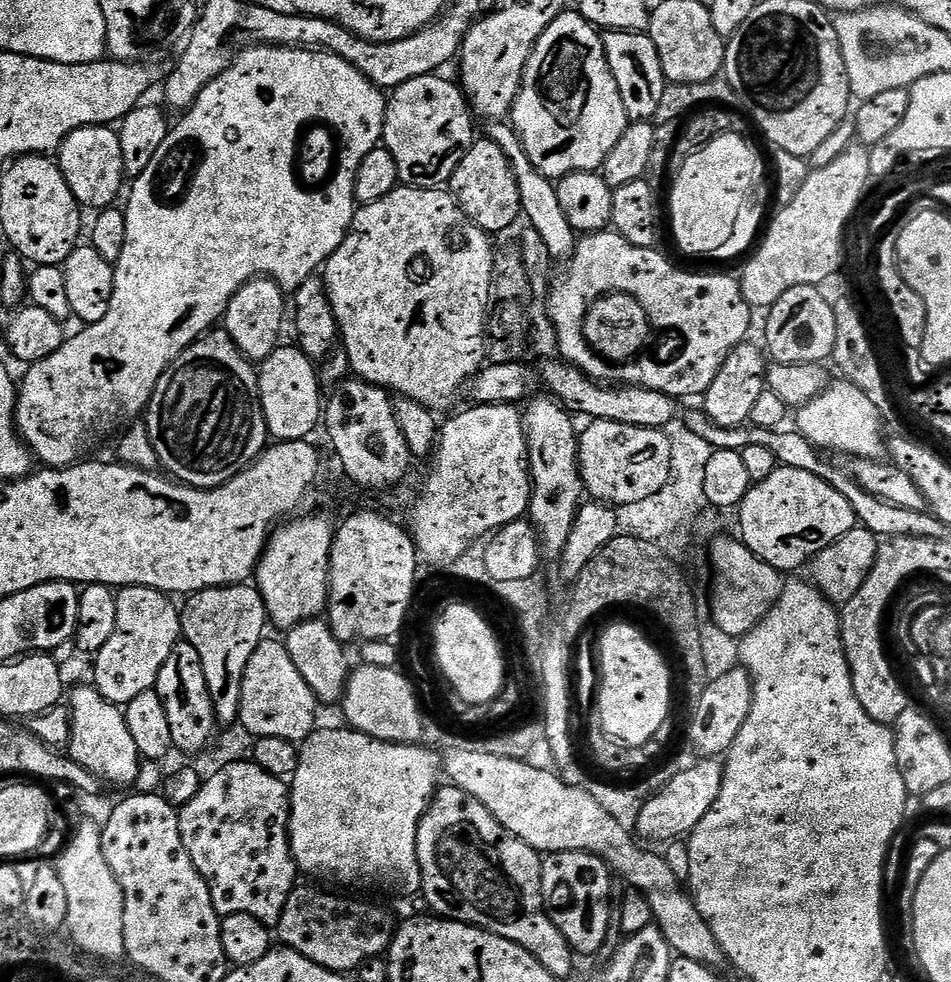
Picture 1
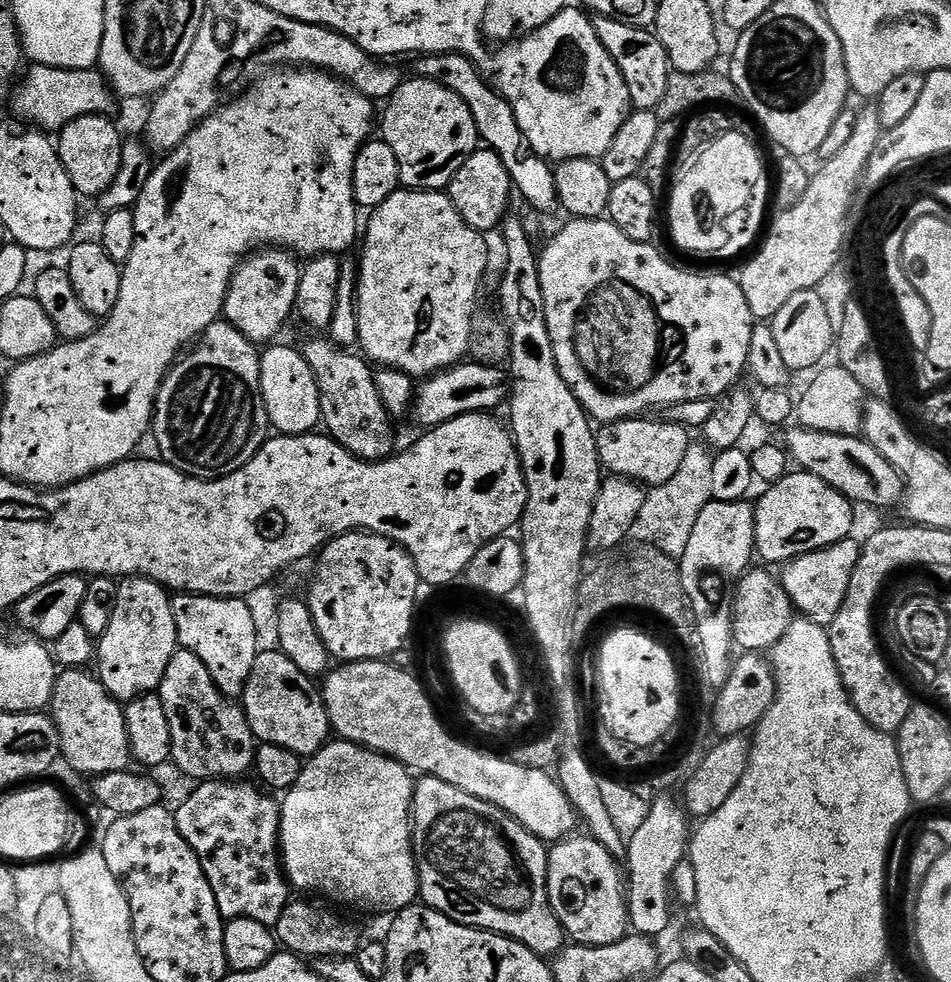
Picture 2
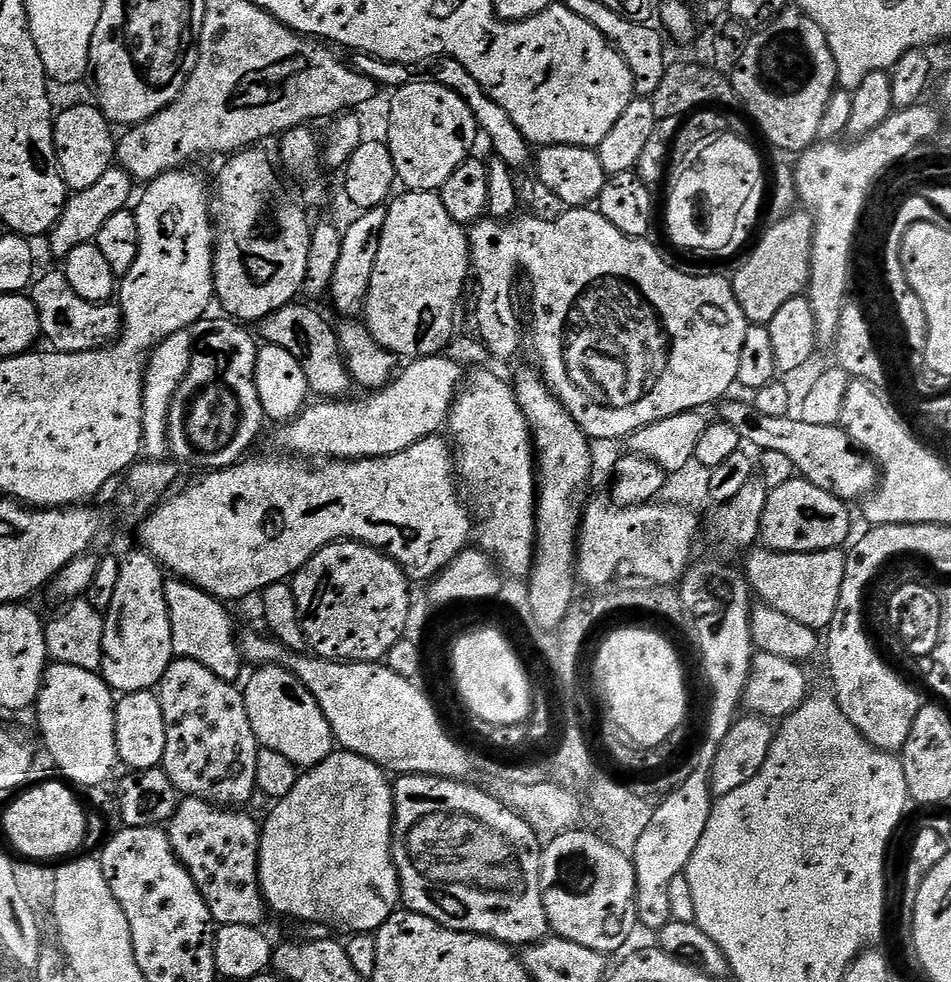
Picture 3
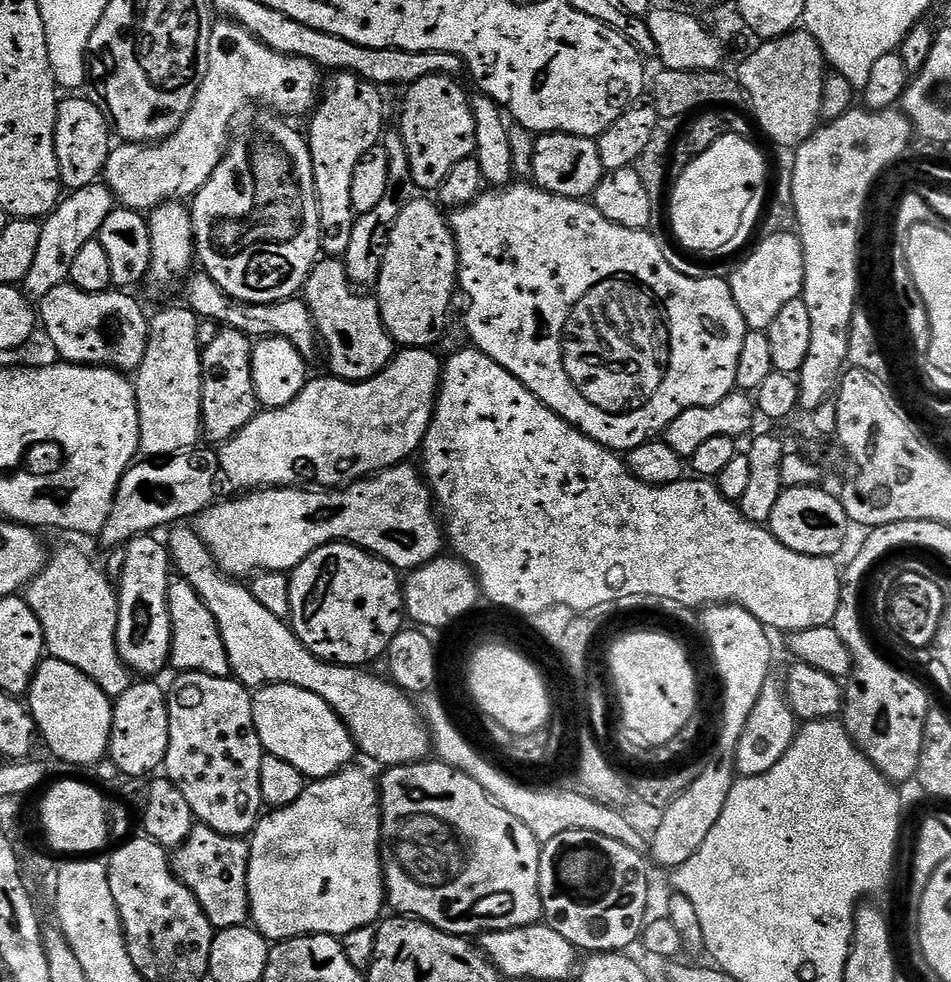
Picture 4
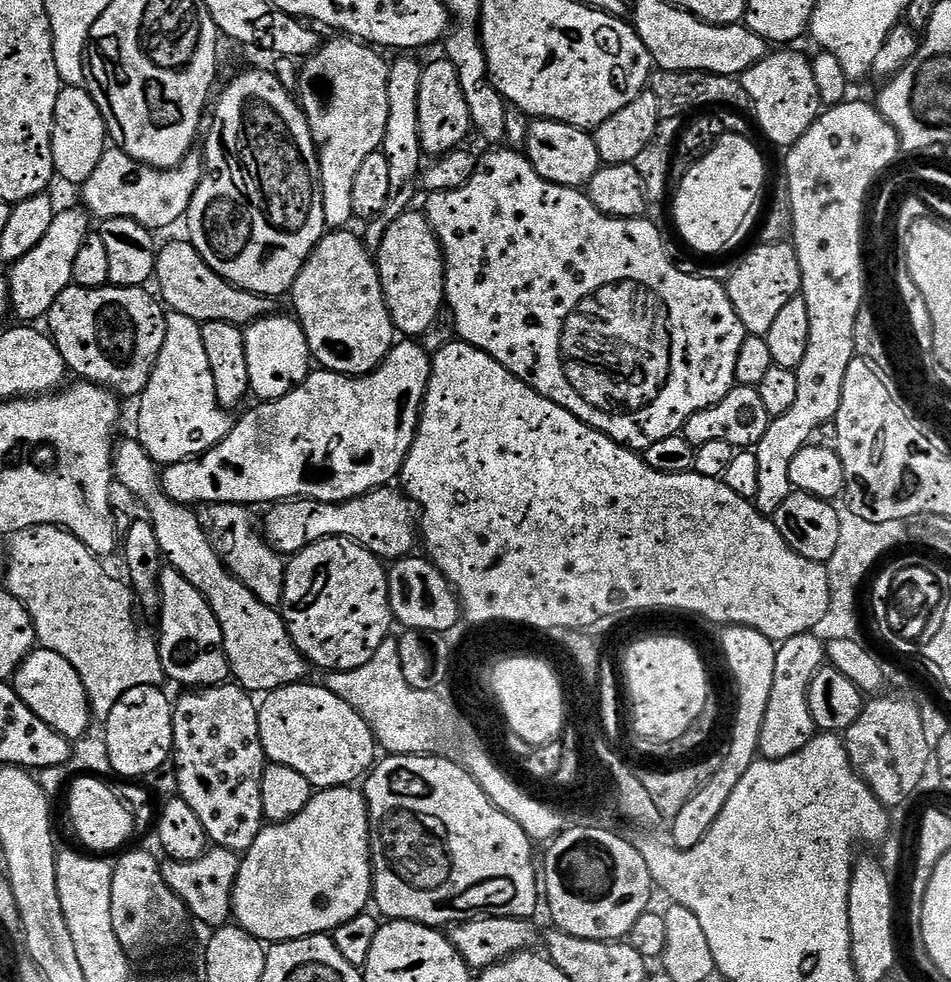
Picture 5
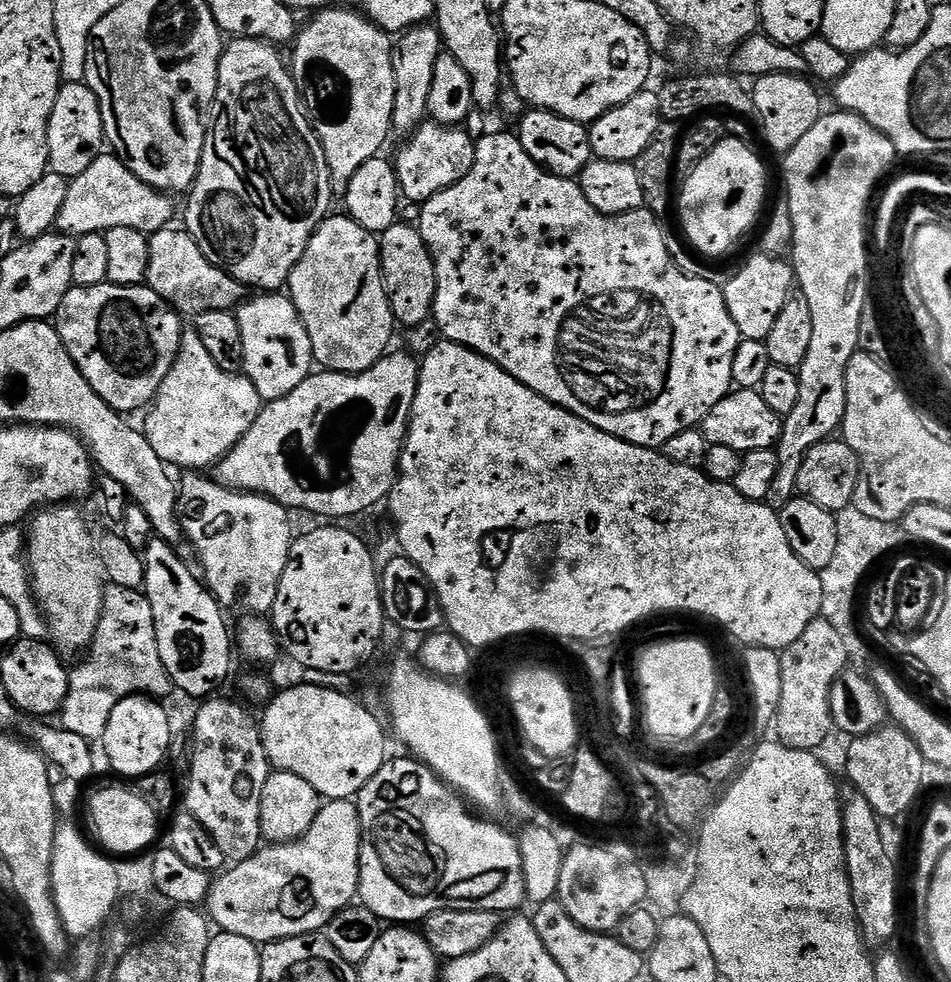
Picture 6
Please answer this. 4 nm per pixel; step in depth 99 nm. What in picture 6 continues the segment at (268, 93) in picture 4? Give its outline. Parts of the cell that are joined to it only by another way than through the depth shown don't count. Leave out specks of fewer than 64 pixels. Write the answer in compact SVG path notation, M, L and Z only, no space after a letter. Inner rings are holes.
M102 154L90 162L82 174L71 177L66 202L62 202L62 210L56 219L56 228L73 238L95 232L106 233L118 226L130 226L130 230L145 234L161 232L173 223L172 215L176 208L172 200L171 195L157 192L142 182L142 178L135 176L119 156Z

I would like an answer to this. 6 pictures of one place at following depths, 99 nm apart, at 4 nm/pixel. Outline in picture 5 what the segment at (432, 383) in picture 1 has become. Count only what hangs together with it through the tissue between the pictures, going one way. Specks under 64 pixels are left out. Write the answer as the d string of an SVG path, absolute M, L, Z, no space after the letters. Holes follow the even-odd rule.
M409 210L403 212L394 223L388 227L382 238L375 257L376 268L380 271L380 281L384 291L384 301L390 310L393 329L408 338L420 338L430 330L433 324L441 319L440 308L445 307L444 298L444 252L440 248L440 240L432 232L427 215L423 211Z

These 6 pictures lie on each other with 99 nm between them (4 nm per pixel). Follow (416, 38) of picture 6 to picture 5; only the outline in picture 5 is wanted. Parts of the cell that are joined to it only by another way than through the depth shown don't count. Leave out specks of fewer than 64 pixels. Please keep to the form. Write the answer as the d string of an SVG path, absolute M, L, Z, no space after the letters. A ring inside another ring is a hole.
M400 54L400 56L395 61L394 59L388 65L388 81L386 82L386 94L390 97L390 118L386 118L386 134L384 135L384 146L383 146L383 153L384 157L386 158L386 162L390 162L390 198L388 199L388 205L386 206L386 210L382 210L382 214L380 216L374 217L372 220L367 221L366 227L368 228L365 232L362 232L362 239L365 244L368 245L369 249L376 250L379 249L380 243L382 242L382 238L386 234L386 230L389 226L391 226L394 221L396 221L399 216L406 211L409 211L410 205L408 204L411 202L412 199L416 196L416 188L418 192L418 185L421 183L422 180L422 169L425 167L426 164L426 153L424 151L424 147L422 146L422 142L420 141L420 135L418 134L418 88L422 86L422 74L424 73L424 64L421 61L416 61L414 57L415 55L412 54Z

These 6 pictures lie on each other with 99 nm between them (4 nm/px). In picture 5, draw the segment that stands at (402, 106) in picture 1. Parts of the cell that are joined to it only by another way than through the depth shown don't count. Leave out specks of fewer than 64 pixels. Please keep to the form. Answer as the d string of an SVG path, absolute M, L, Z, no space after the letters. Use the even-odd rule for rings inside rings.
M446 58L433 64L424 64L422 86L418 88L418 134L429 157L439 158L457 151L460 144L473 131L470 106L466 106L466 94L462 94L462 82L458 82L458 70Z

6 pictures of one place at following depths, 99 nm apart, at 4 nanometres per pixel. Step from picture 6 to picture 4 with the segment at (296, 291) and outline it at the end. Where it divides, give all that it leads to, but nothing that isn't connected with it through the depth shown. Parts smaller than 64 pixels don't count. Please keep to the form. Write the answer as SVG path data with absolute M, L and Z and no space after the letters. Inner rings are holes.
M324 258L308 275L302 289L310 314L316 319L319 343L328 347L331 375L342 380L368 380L384 370L394 355L392 335L384 328L375 299L357 290L348 278L343 259Z

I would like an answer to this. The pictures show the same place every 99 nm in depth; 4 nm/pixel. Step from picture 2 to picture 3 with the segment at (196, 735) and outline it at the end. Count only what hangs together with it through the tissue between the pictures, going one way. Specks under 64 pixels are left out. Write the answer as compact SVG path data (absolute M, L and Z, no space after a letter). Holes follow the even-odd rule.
M173 659L171 666L158 685L162 706L162 718L166 722L166 754L163 770L175 786L177 793L185 797L197 796L221 806L244 806L251 796L257 795L256 767L260 745L246 714L244 693L235 683L218 678L206 666L193 660Z

